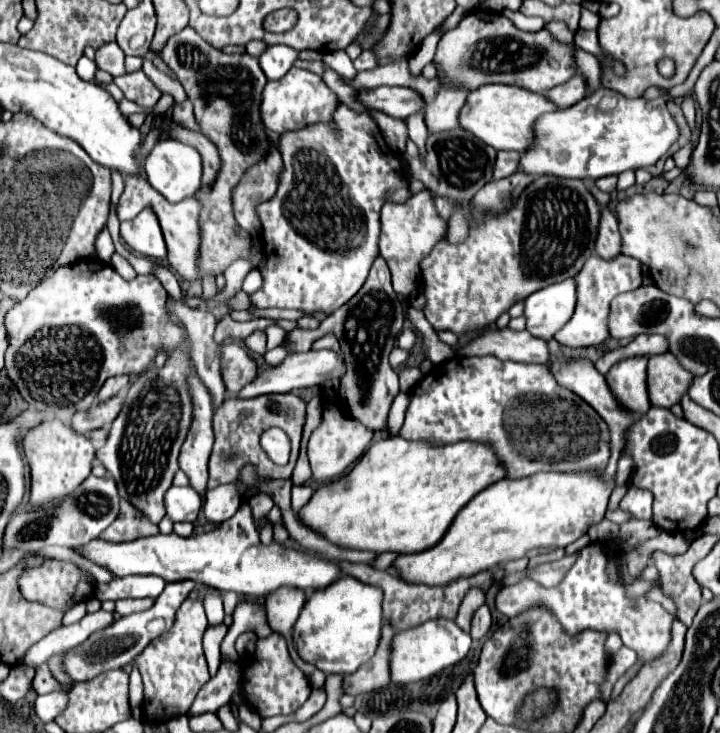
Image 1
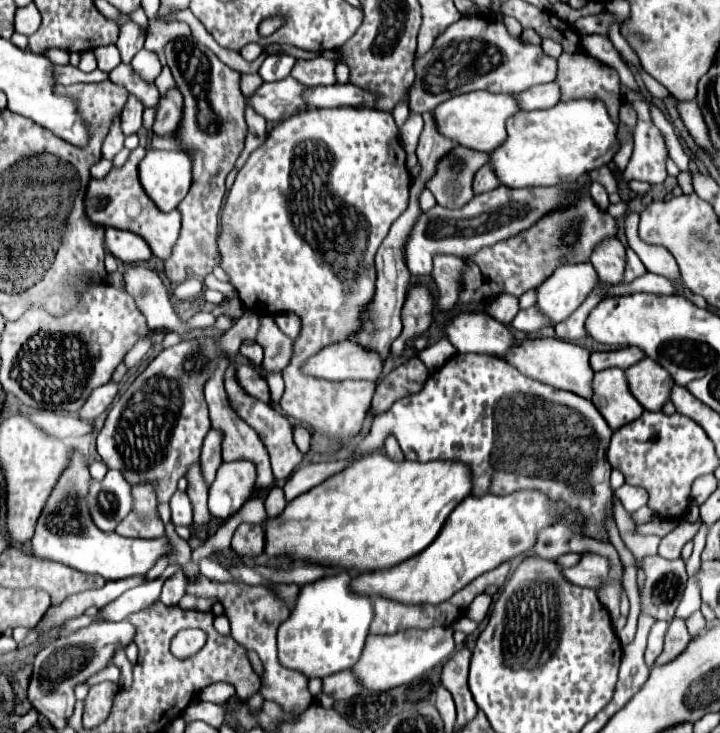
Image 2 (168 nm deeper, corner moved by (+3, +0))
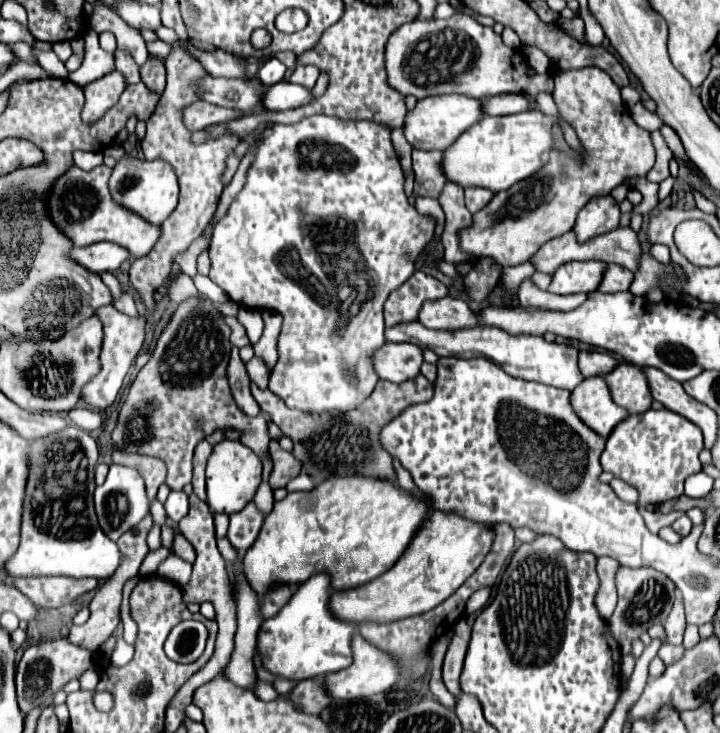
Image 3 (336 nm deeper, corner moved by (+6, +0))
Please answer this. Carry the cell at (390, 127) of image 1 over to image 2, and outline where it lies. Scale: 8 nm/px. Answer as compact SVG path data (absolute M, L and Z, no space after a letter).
M481 15L461 17L421 59L415 59L415 83L411 87L411 113L433 111L453 95L487 89L517 95L529 87L551 83L557 77L557 59L543 53L541 45L513 37L501 21Z

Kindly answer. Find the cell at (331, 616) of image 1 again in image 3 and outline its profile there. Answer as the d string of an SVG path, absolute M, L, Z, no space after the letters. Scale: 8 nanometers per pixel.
M326 573L312 575L308 581L298 585L278 615L262 621L256 649L260 653L262 665L270 673L292 681L302 681L348 667L352 661L350 639L356 625L336 619L328 609L328 597L330 577Z

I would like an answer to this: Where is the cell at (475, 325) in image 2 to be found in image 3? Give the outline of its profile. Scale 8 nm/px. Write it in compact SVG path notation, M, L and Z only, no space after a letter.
M442 297L422 303L418 311L418 321L428 329L446 329L446 331L468 329L478 325L468 303L454 297Z

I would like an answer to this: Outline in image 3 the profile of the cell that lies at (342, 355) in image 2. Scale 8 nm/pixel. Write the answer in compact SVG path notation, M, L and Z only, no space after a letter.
M384 343L384 347L374 355L374 367L380 379L404 383L420 373L422 349L412 343Z

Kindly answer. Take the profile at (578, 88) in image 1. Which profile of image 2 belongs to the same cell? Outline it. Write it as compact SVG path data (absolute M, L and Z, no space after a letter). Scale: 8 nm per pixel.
M557 83L549 85L537 85L529 91L523 91L517 95L521 99L521 109L523 111L533 111L533 109L549 109L555 107L561 101L561 89Z

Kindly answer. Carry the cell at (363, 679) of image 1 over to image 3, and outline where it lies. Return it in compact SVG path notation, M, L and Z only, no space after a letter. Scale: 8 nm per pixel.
M306 679L298 681L290 693L286 693L286 699L298 707L298 711L308 715L320 715L322 709L330 703L330 695L326 693L322 679Z

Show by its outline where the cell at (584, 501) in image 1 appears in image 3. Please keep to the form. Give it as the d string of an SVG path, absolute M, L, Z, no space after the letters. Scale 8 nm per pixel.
M434 509L390 571L356 589L332 591L330 611L346 623L392 623L426 613L448 599L478 569L486 551L490 551L492 539L490 525Z

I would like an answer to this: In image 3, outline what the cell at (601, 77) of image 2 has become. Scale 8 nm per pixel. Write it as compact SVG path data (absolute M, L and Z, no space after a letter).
M584 67L576 71L566 71L558 75L554 87L554 101L558 105L560 115L572 123L574 131L578 131L578 139L584 147L580 153L580 161L572 153L562 153L558 149L550 151L548 163L540 169L540 173L534 173L528 179L522 179L514 187L500 191L492 197L492 201L474 215L474 225L470 229L464 229L460 233L462 237L462 249L468 253L474 253L478 257L494 257L502 267L514 267L520 265L550 239L560 237L568 231L572 231L578 211L592 199L610 195L610 191L618 185L622 185L630 177L644 177L654 167L654 145L652 137L646 129L638 127L634 119L630 117L628 107L620 99L618 85L610 79L610 75L598 67Z

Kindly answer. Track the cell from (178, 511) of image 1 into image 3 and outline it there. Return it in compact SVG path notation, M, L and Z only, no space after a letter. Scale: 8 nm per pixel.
M170 491L166 503L166 515L172 523L178 523L188 513L188 495L184 491Z

